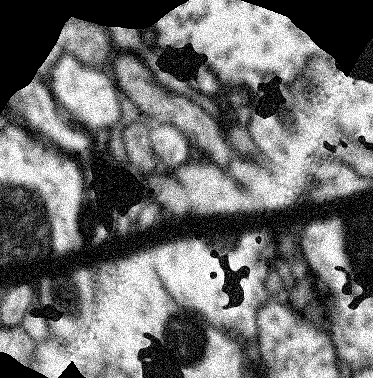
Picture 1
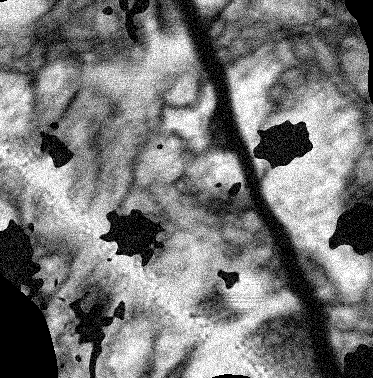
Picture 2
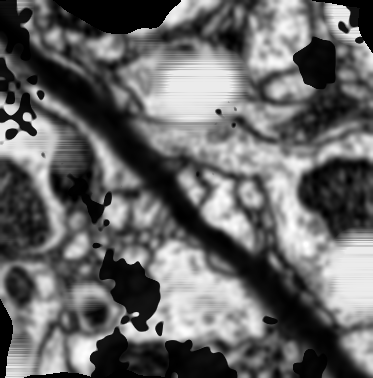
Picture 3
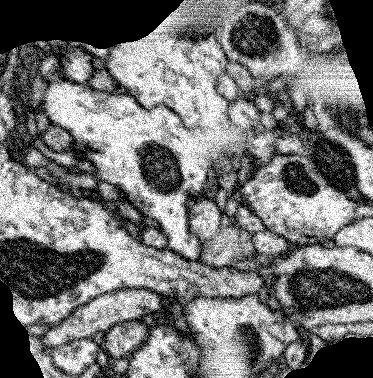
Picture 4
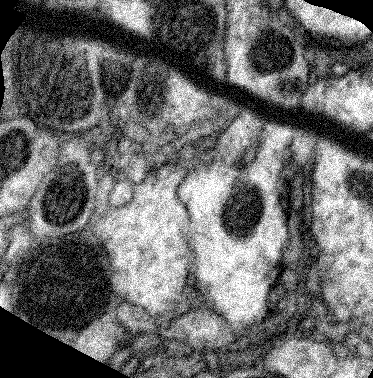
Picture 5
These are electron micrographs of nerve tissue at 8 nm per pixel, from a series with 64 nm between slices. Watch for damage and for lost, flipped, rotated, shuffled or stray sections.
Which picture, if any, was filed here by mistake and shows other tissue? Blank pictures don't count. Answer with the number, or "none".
none

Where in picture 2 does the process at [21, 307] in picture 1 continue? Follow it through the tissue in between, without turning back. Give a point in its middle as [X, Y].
[349, 317]

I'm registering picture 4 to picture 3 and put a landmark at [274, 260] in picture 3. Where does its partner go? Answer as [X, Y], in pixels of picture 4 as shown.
[97, 194]

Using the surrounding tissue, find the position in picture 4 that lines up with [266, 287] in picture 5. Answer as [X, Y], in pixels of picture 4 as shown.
[75, 137]

